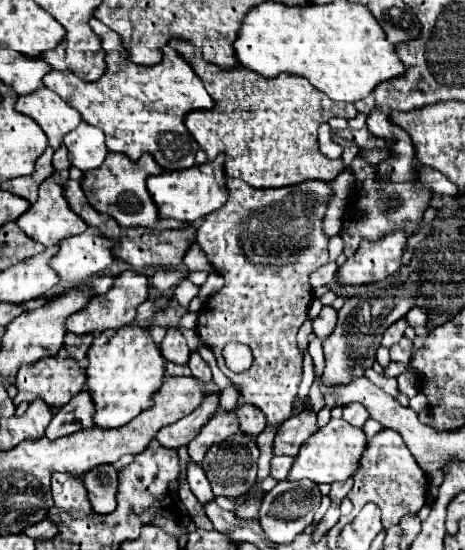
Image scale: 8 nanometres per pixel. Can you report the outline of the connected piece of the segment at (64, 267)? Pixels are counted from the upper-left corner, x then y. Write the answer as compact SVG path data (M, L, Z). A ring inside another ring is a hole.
M87 227L85 233L63 239L49 265L61 281L83 283L113 261L111 247L113 241L103 237L95 227Z

